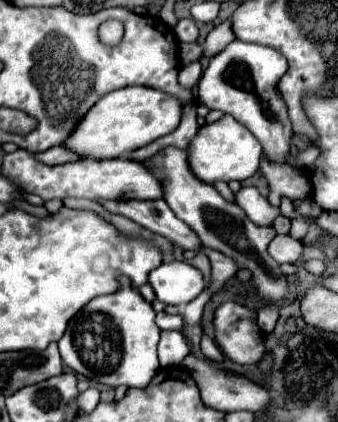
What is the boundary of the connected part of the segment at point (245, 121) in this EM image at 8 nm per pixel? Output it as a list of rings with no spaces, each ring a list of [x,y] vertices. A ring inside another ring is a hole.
[[[235,40],[223,52],[209,60],[209,66],[197,84],[199,104],[207,106],[209,110],[221,110],[237,118],[237,122],[247,126],[261,142],[263,154],[271,162],[283,162],[293,136],[287,106],[277,92],[277,82],[285,72],[287,60],[277,50]]]

